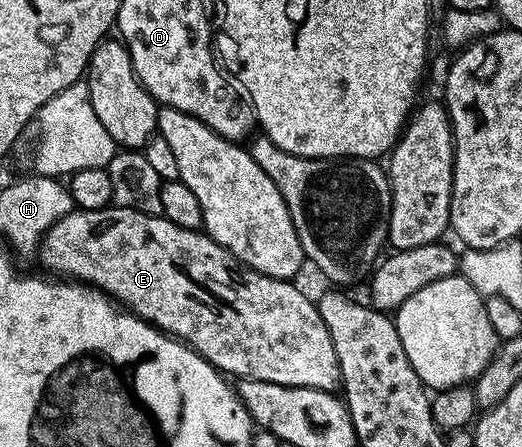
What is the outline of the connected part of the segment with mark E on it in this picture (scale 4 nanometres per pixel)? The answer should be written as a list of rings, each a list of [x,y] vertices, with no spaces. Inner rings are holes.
[[[109,205],[103,210],[79,210],[74,209],[68,216],[64,216],[42,238],[42,247],[36,255],[37,261],[42,261],[42,266],[51,275],[57,276],[62,280],[73,280],[88,286],[93,286],[96,290],[101,290],[107,298],[113,300],[119,307],[125,308],[129,313],[138,315],[144,321],[149,322],[151,326],[169,334],[172,338],[196,351],[202,359],[208,364],[212,364],[223,375],[231,376],[235,374],[235,379],[241,380],[251,378],[252,380],[264,380],[272,384],[284,384],[285,386],[303,386],[304,388],[316,388],[317,390],[333,391],[339,385],[340,375],[338,372],[338,357],[336,348],[330,339],[328,328],[320,316],[317,305],[306,294],[301,294],[294,287],[295,283],[281,278],[269,278],[260,272],[250,269],[249,266],[243,266],[238,259],[224,249],[220,244],[216,244],[202,230],[189,230],[180,228],[172,224],[166,218],[157,214],[145,214],[136,212],[132,208],[123,206]]]

